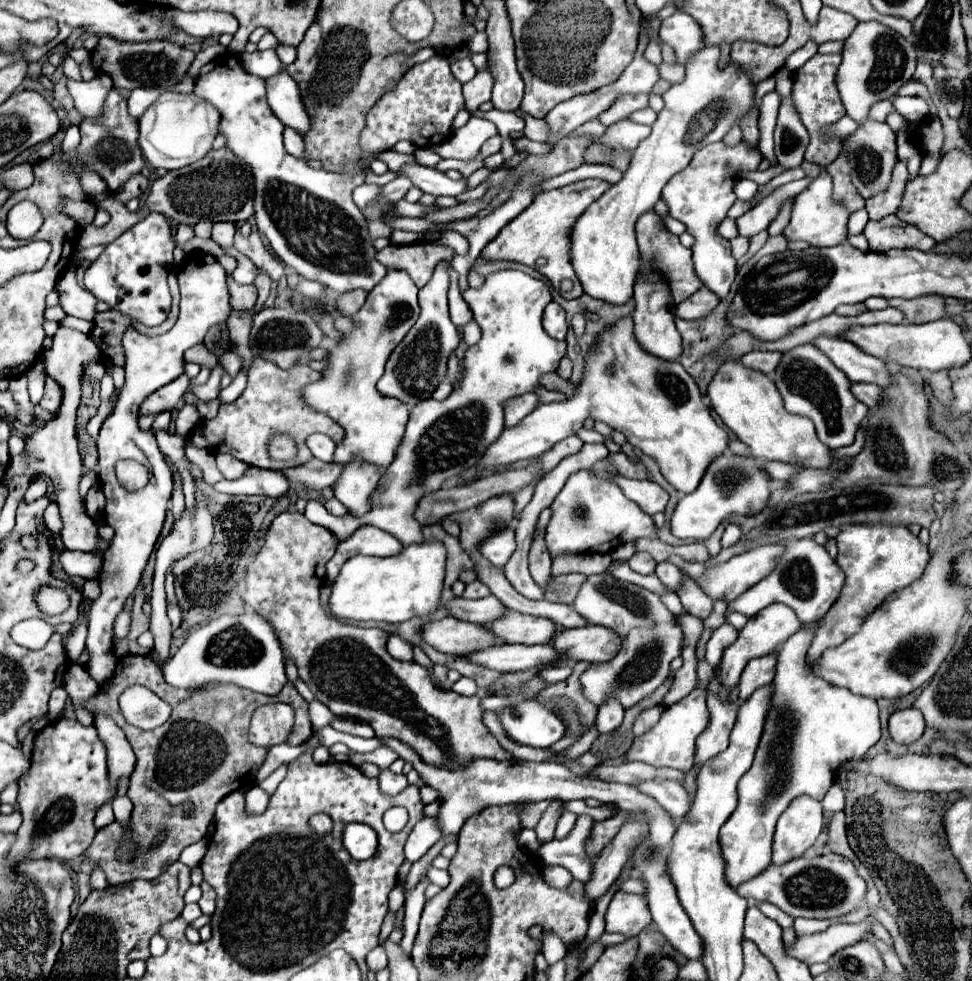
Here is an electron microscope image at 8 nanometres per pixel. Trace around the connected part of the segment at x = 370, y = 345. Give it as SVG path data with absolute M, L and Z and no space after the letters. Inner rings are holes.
M389 270L387 276L369 292L363 308L353 316L351 332L343 334L327 352L327 368L323 376L301 390L301 398L309 408L333 418L345 430L345 438L337 444L333 454L335 464L345 464L345 460L359 456L367 462L389 466L395 458L395 448L403 438L409 408L401 400L383 396L375 386L383 376L389 354L411 330L417 316L419 304L415 282L407 272Z

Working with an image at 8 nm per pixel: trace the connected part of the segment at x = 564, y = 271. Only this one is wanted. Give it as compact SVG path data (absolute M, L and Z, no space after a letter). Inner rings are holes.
M591 178L591 180L579 180L569 186L537 194L537 198L531 202L531 206L525 208L515 220L511 220L499 232L499 236L485 246L481 256L487 260L513 260L513 262L521 262L525 266L537 268L541 274L545 274L553 282L555 290L559 290L559 284L563 280L571 280L573 288L571 288L571 292L565 292L565 298L579 298L583 294L583 288L575 276L575 270L571 268L569 234L571 234L571 228L575 226L577 218L589 208L589 204L593 204L609 188L611 188L609 182ZM539 258L543 258L547 262L543 266L537 266Z

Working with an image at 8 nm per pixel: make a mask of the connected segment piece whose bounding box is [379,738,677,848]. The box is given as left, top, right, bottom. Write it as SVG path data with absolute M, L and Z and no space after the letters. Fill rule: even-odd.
M379 738L383 746L393 748L403 760L413 762L413 768L419 772L421 778L427 780L427 784L435 790L439 790L441 810L439 810L439 826L443 834L457 834L467 818L479 814L481 810L489 806L503 806L503 804L517 804L517 802L539 802L539 800L585 800L585 798L597 798L603 804L619 804L625 812L643 812L649 818L649 836L655 848L667 848L671 844L671 838L677 830L675 818L671 818L663 808L657 804L655 798L641 794L637 788L631 788L627 784L609 784L603 780L587 780L587 776L575 776L565 768L563 764L551 764L551 762L521 762L521 760L491 760L491 758L479 758L471 760L467 766L457 770L437 768L419 758L419 754L409 748L405 742L395 738Z

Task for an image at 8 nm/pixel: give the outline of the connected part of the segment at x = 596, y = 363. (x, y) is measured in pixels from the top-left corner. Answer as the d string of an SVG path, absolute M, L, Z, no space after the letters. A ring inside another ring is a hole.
M619 320L611 332L603 332L599 346L587 358L585 376L577 386L577 394L565 402L539 404L535 412L527 414L517 426L505 428L485 450L477 466L459 476L459 484L471 484L485 472L495 472L499 466L537 458L541 452L547 452L557 442L575 434L585 418L601 420L613 430L619 430L627 442L655 458L661 474L683 494L699 486L707 466L721 456L729 444L727 432L713 420L693 376L689 376L679 362L663 364L655 360L655 356L647 356L647 352L635 344L635 336L631 336L631 320ZM607 364L615 364L615 372L607 372Z

